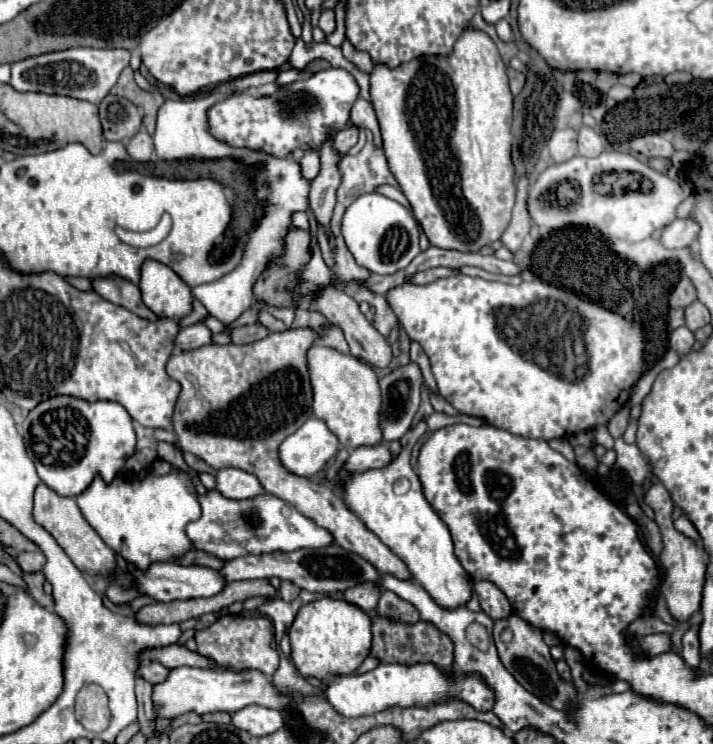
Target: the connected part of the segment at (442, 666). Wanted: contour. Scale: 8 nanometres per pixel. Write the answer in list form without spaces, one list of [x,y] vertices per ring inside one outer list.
[[[382,615],[372,617],[372,647],[370,657],[380,659],[380,663],[400,663],[400,665],[416,665],[416,663],[432,663],[444,673],[454,671],[454,643],[446,633],[442,633],[434,623],[418,621],[404,623],[396,619],[388,619]]]

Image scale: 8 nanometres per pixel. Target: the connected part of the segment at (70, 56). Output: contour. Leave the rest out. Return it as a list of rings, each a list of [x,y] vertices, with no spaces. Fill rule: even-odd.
[[[92,47],[66,49],[66,51],[46,53],[46,55],[38,55],[14,63],[10,83],[16,91],[68,95],[98,105],[116,85],[122,69],[128,67],[128,63],[130,63],[130,51],[126,49],[92,49]]]

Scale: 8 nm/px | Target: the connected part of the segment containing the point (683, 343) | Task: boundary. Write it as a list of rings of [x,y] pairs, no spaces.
[[[678,327],[670,335],[670,347],[680,355],[680,359],[684,359],[692,351],[694,341],[694,333],[688,327]]]

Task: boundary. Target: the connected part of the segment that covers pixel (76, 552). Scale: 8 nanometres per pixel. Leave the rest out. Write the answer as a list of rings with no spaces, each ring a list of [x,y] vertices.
[[[40,483],[34,491],[34,521],[42,525],[54,539],[56,543],[64,549],[64,553],[72,559],[72,563],[82,571],[82,573],[96,573],[102,575],[102,571],[110,571],[110,567],[116,567],[114,561],[114,551],[98,537],[98,533],[86,523],[82,513],[78,511],[78,505],[74,497],[62,497],[56,495],[50,487]]]

